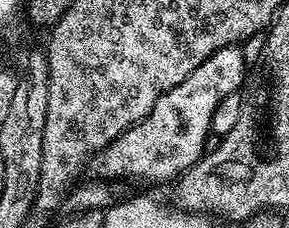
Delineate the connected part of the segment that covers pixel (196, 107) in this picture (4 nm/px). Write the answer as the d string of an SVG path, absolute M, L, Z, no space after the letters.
M242 45L226 46L213 52L213 56L209 56L205 64L193 68L193 72L189 72L177 88L169 88L169 92L161 95L153 104L149 116L131 126L98 154L93 162L93 166L99 169L98 177L168 183L178 179L208 149L207 138L212 137L211 121L213 112L217 112L217 104L221 104L225 96L239 94L244 89L248 74L249 63L243 55Z

